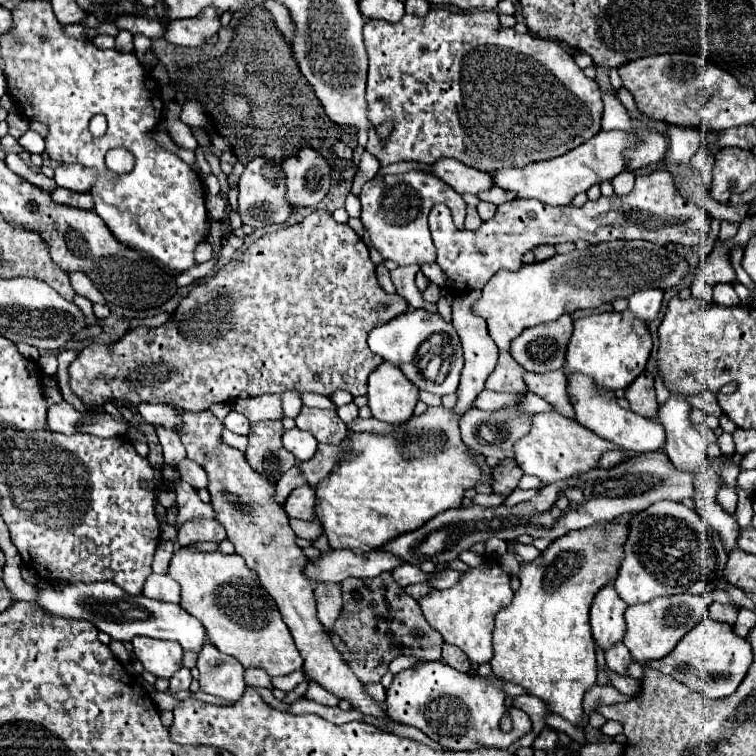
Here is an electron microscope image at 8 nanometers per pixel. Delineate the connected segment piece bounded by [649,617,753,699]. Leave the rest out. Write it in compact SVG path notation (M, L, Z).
M705 617L677 643L677 647L665 659L649 665L665 675L671 675L673 679L687 685L691 691L705 695L707 699L721 699L731 695L741 685L751 661L751 643L735 633L733 623Z

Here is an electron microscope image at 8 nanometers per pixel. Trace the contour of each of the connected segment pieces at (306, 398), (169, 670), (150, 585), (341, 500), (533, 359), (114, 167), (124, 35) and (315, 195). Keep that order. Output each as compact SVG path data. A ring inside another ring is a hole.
M308 392L299 393L301 395L303 405L321 409L336 409L336 405L333 403L330 397Z
M133 637L133 653L143 663L145 671L157 677L171 677L181 669L183 649L171 641L159 641L151 637Z
M151 573L145 581L143 587L143 595L149 599L157 599L157 601L169 601L169 603L179 603L179 595L181 595L181 587L177 581L171 579L171 575L157 575Z
M429 407L423 415L419 417L411 417L411 421L407 421L405 425L413 425L413 435L405 435L403 439L395 439L391 435L373 435L373 433L361 433L361 437L355 437L355 459L351 457L343 457L341 463L337 463L333 467L333 471L329 473L329 477L325 477L323 481L317 483L315 491L317 491L317 503L315 503L315 513L317 517L321 519L323 523L323 529L325 529L325 535L329 539L329 545L333 549L351 549L353 553L367 553L375 547L381 547L385 545L387 541L403 535L403 533L409 533L409 531L415 531L417 527L421 527L423 523L427 523L429 519L433 519L435 515L447 511L447 509L453 509L453 507L459 507L461 505L461 499L463 499L463 491L469 489L469 487L475 487L475 483L485 483L485 475L481 473L481 469L477 467L477 463L467 455L467 445L461 441L461 435L459 435L459 419L453 419L453 411L449 409L443 409L443 407ZM407 447L413 449L413 453L407 453Z
M561 315L553 323L525 329L517 339L513 339L511 353L515 361L531 373L555 371L565 363L565 351L571 333L571 317Z
M123 147L111 149L107 155L107 167L115 173L129 173L133 169L133 155L123 151Z
M121 31L115 37L115 47L121 51L133 51L133 35L129 31Z
M299 151L293 159L285 159L287 177L285 201L291 207L315 207L329 191L329 165L317 151Z

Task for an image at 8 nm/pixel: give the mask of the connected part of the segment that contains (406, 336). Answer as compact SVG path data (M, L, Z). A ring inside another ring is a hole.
M415 309L415 311L407 311L405 315L399 315L397 319L391 319L389 323L385 325L379 325L377 329L373 329L369 333L369 349L379 355L381 359L393 363L395 367L399 367L405 377L415 383L421 391L429 391L429 393L435 393L435 395L449 395L449 393L455 393L457 391L457 383L459 383L459 377L461 377L461 369L463 369L463 355L461 355L461 345L459 345L459 339L457 339L457 333L453 331L453 325L451 323L445 323L439 315L435 313L429 313L425 309ZM431 335L445 335L447 339L451 339L451 347L453 347L453 361L451 361L451 369L449 373L445 375L445 379L441 383L435 383L435 381L427 381L421 377L417 365L415 365L415 357L417 357L417 349L421 343L425 343Z

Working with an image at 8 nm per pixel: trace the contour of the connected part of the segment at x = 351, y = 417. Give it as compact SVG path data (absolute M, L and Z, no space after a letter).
M347 403L343 407L337 407L337 415L343 423L351 423L357 419L357 405L355 403Z

